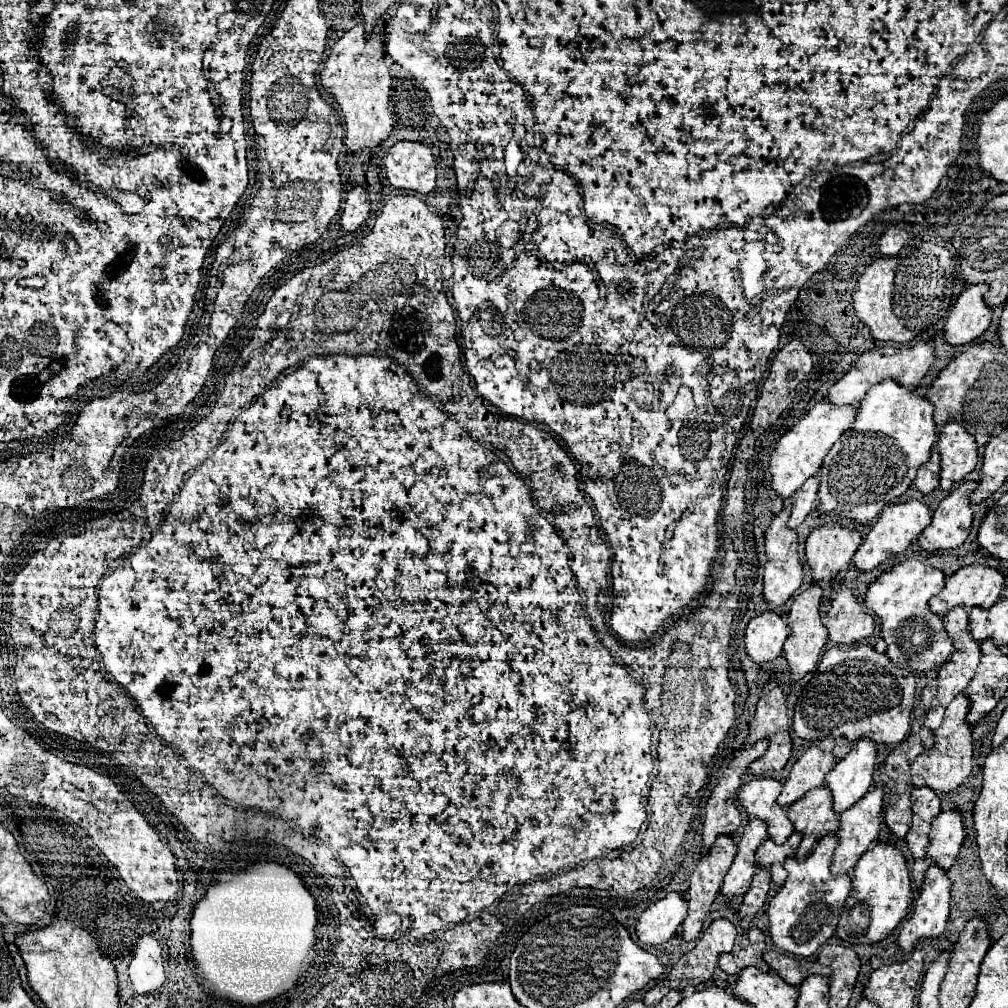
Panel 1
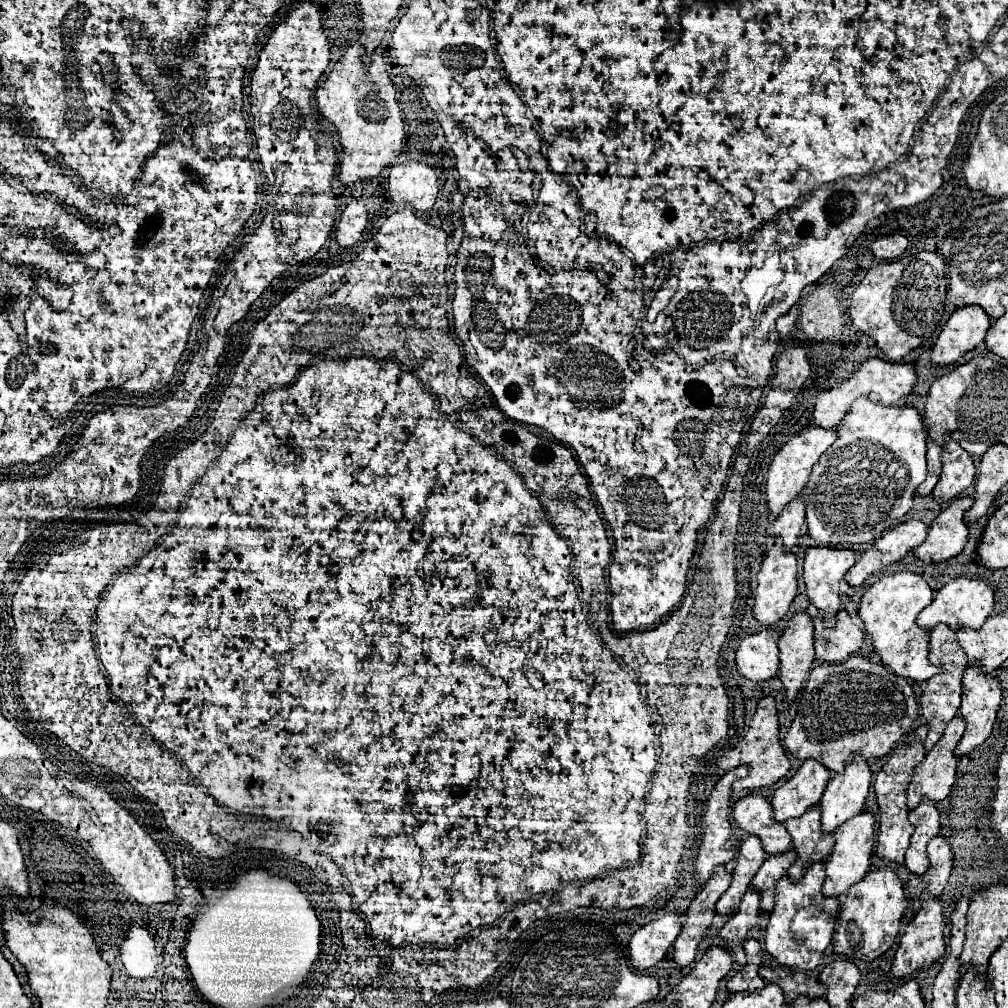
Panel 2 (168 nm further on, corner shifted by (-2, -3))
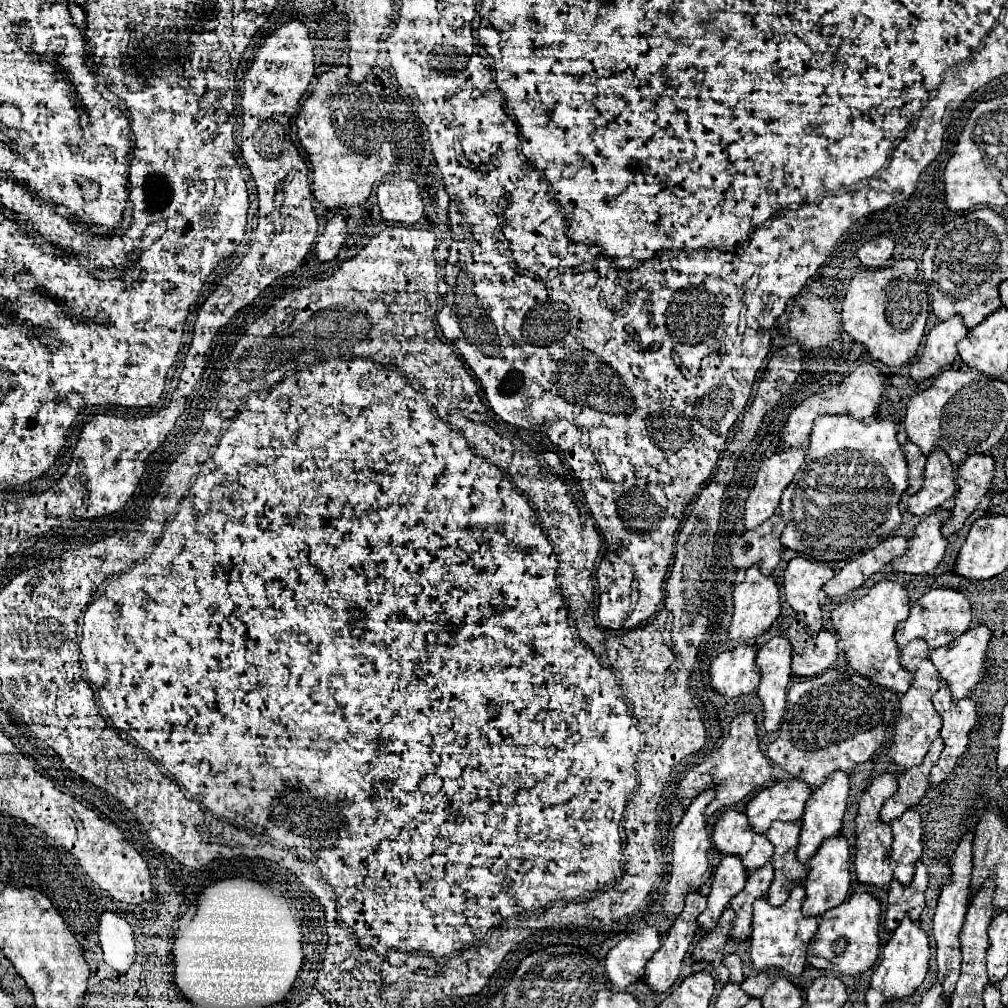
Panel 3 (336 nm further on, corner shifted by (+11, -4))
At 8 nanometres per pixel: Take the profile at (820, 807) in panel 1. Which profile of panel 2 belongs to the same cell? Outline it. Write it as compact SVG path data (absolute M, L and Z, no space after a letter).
M812 806L808 812L804 812L798 818L790 818L786 822L786 830L792 836L792 846L796 848L798 856L796 862L790 866L788 876L790 880L798 880L808 864L826 860L834 846L834 836L832 832L824 832L820 824L820 808Z

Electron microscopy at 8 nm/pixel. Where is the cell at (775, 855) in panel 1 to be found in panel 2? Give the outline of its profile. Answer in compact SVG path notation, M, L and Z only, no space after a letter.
M786 850L782 854L776 856L768 856L764 860L764 864L760 866L760 870L756 872L754 880L752 880L752 888L760 892L762 896L762 912L770 912L774 906L774 888L776 882L786 874L786 870L792 866L792 862L796 860L796 850Z

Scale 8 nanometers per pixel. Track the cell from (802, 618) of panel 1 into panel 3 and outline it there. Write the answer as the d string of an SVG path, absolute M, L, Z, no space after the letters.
M785 635L773 637L767 641L755 657L759 671L757 695L763 705L763 727L767 733L773 733L779 727L779 721L785 711L787 685L791 681L791 645Z

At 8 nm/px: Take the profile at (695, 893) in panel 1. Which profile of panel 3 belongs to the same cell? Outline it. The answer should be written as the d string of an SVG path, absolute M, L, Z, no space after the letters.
M689 893L689 895L685 897L685 907L683 907L683 911L679 913L679 917L675 919L675 923L671 925L669 933L663 935L659 951L653 955L653 959L651 959L651 961L647 963L647 967L645 967L645 983L653 989L653 993L665 993L665 991L669 991L671 985L677 981L679 971L681 971L683 957L685 957L685 953L687 953L687 949L689 949L689 945L691 945L691 941L693 941L693 937L695 937L695 931L697 931L697 927L699 927L699 925L697 925L697 917L699 917L699 913L703 913L705 905L707 905L707 897L703 897L701 893Z

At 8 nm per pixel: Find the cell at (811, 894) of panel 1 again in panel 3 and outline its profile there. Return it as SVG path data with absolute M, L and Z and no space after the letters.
M797 885L789 899L781 907L771 907L767 899L759 899L753 905L753 933L751 933L751 965L757 971L775 967L789 975L801 975L807 963L807 947L817 931L815 917L803 917L801 905L805 901L803 885Z

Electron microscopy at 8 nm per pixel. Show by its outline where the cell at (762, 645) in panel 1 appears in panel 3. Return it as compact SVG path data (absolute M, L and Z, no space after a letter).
M739 645L717 655L709 667L709 685L723 697L739 697L753 693L759 685L755 673L755 647Z

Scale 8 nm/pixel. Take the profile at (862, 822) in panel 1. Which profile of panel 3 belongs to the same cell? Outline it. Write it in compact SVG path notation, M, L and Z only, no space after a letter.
M843 835L829 837L823 841L819 851L807 863L807 879L805 879L805 903L801 907L805 917L821 917L827 909L841 905L849 895L849 867L851 867L851 847Z

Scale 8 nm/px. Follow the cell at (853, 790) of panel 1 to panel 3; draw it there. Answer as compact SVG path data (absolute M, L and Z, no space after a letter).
M843 771L831 773L827 781L817 791L813 791L813 795L809 797L805 805L805 815L801 821L801 835L799 835L799 845L797 845L797 857L801 863L807 863L827 837L833 837L835 833L839 833L841 821L845 815L847 795L849 795L849 777Z

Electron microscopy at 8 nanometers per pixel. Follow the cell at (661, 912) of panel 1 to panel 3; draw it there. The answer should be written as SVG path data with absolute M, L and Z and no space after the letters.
M643 927L627 935L605 957L607 979L613 987L623 991L627 985L643 977L647 961L661 947L661 935L655 927Z

